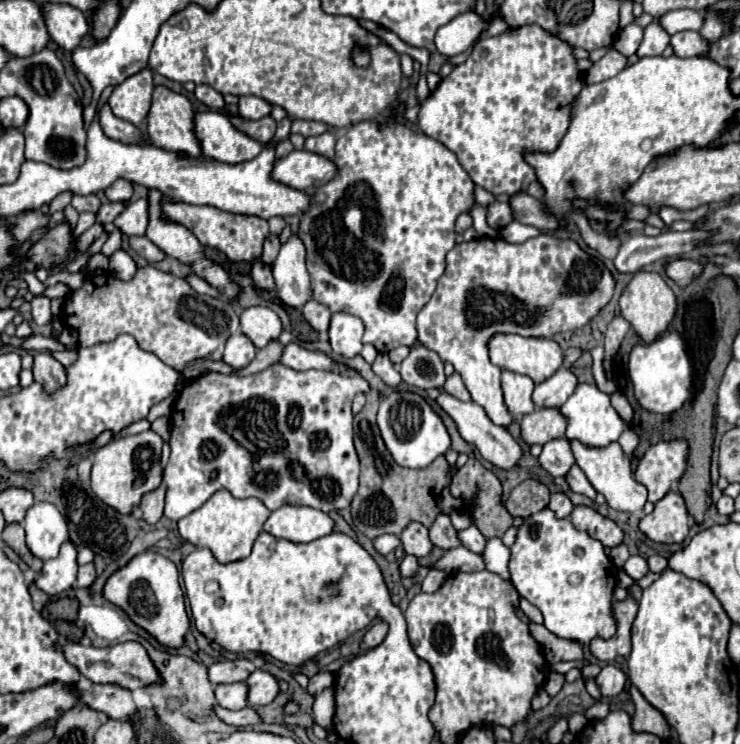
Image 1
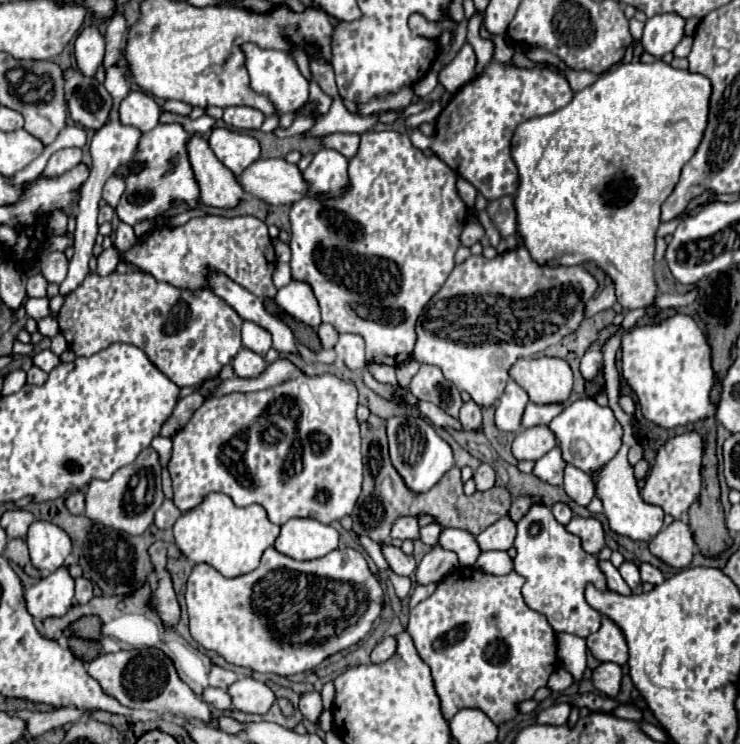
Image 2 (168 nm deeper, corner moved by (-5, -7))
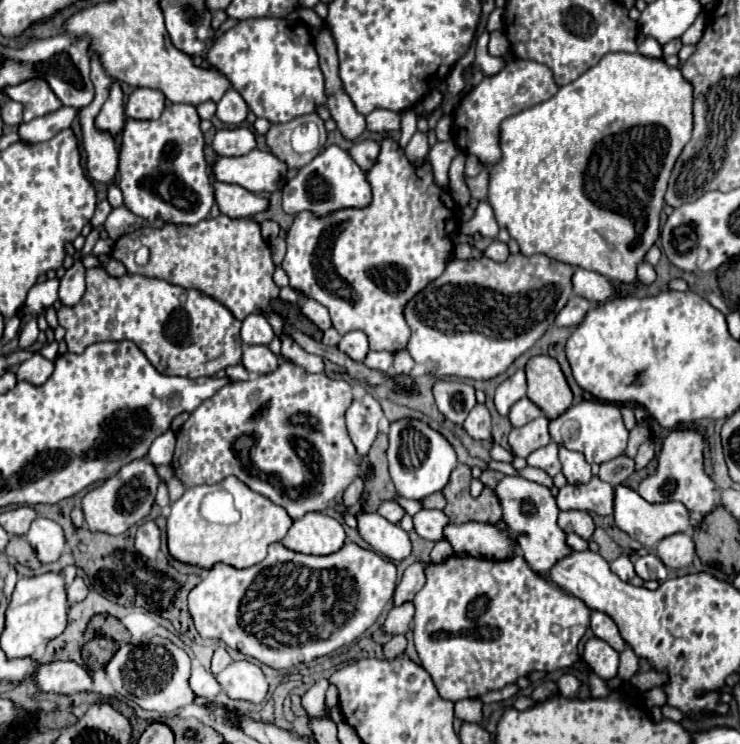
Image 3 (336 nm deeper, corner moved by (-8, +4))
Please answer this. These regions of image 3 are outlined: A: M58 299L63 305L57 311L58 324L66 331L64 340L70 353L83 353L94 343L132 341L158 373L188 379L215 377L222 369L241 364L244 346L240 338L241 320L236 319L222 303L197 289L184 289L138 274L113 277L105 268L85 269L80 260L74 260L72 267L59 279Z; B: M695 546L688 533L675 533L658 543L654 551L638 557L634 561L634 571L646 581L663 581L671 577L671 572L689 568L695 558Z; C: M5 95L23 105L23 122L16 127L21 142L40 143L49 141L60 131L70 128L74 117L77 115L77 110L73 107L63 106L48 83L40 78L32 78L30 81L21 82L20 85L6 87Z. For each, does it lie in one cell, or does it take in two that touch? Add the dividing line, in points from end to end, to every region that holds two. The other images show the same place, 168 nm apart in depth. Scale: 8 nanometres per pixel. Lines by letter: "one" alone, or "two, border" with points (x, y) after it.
A: two, border (86, 269), (84, 271), (85, 288), (83, 294), (75, 304), (63, 306)
B: two, border (654, 551), (661, 562), (670, 572)
C: two, border (62, 106), (42, 116), (36, 116), (27, 122), (23, 122)

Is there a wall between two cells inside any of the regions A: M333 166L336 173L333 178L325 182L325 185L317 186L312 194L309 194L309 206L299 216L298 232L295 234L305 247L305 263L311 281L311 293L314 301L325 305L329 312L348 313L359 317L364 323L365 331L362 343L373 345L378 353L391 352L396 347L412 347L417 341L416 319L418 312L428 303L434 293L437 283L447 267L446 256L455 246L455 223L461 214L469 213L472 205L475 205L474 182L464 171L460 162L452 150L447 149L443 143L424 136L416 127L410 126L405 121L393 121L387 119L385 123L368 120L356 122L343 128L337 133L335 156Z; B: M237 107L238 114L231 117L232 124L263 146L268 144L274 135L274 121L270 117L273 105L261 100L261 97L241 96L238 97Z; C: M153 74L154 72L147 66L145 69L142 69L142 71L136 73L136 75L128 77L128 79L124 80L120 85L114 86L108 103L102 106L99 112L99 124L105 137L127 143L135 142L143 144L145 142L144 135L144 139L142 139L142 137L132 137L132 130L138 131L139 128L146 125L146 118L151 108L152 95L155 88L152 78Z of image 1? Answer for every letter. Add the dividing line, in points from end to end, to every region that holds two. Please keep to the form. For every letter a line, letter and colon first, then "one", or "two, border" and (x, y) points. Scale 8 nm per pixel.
A: one
B: two, border (269, 115), (267, 114), (255, 120), (248, 120), (239, 115), (237, 116)
C: two, border (108, 103), (108, 106), (117, 116), (139, 127)

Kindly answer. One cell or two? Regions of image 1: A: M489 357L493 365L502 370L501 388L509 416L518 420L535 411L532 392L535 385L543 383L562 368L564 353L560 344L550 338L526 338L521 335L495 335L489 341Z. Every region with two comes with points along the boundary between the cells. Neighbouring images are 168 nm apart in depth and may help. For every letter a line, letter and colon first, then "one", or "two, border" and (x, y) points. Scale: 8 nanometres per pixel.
A: two, border (502, 370), (512, 370), (524, 374), (535, 384)

